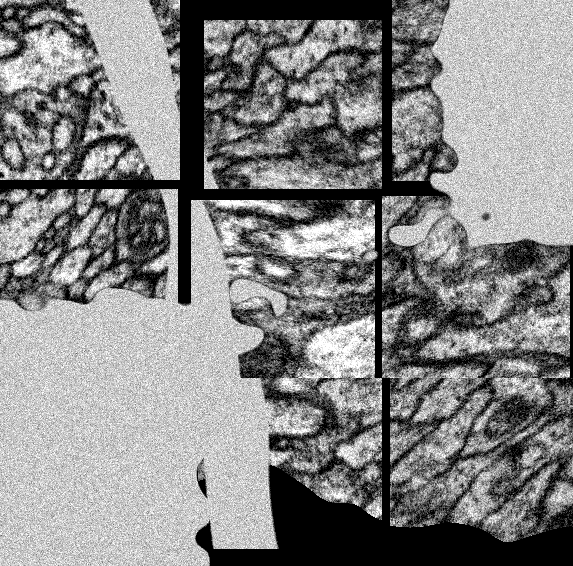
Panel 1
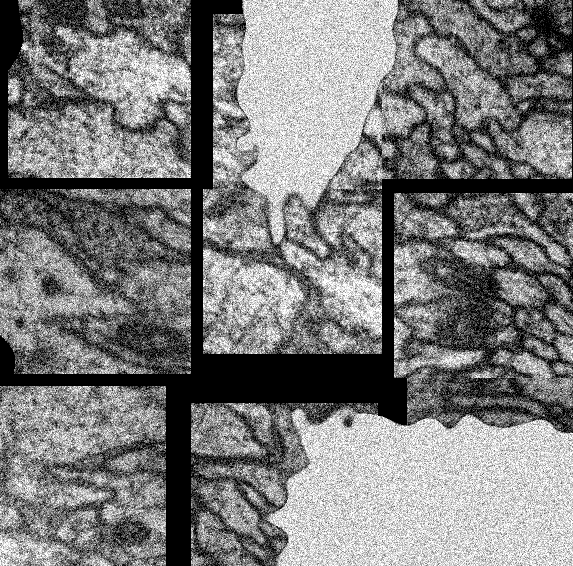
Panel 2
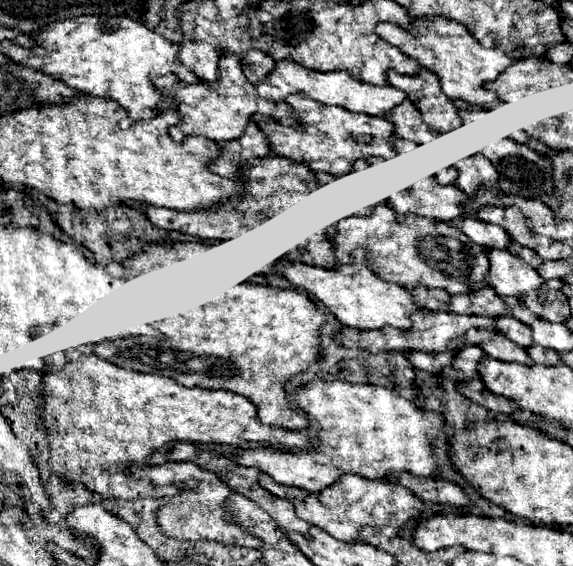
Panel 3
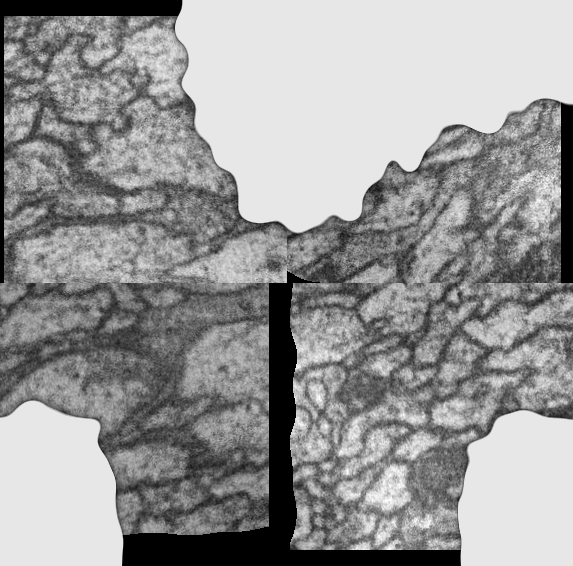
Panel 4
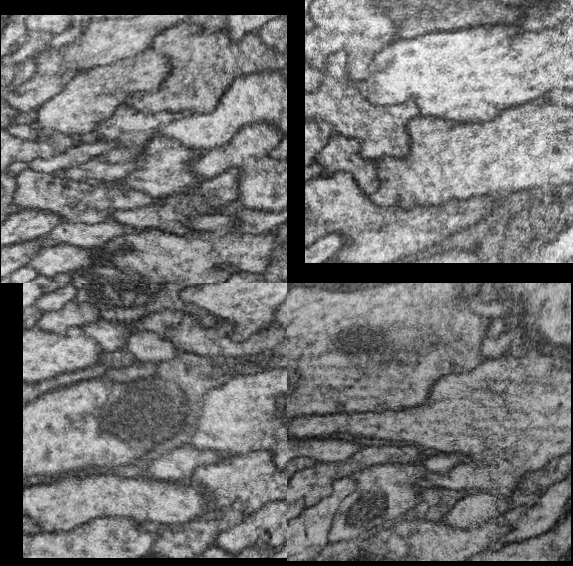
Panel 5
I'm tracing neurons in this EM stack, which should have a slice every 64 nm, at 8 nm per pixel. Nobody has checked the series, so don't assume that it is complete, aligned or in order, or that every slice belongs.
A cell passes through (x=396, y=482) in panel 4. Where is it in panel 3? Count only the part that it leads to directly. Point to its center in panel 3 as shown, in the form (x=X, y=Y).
(x=508, y=276)

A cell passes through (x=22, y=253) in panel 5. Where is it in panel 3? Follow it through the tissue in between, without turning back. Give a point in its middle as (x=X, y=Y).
(x=548, y=270)

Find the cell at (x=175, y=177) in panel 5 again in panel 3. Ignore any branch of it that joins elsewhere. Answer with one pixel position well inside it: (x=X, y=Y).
(x=408, y=125)

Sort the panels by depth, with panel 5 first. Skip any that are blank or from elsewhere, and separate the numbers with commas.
5, 1, 2, 4, 3

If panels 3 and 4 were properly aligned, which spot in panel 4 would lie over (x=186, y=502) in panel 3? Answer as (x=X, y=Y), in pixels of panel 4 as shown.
(x=396, y=185)

